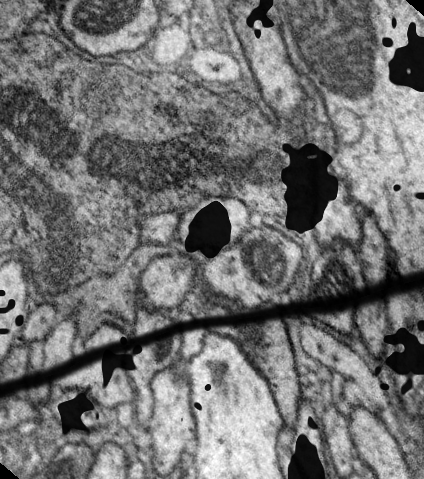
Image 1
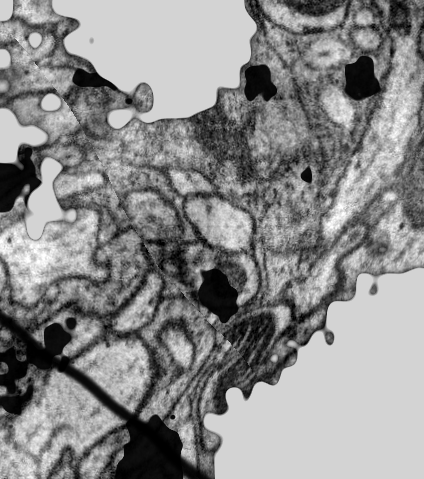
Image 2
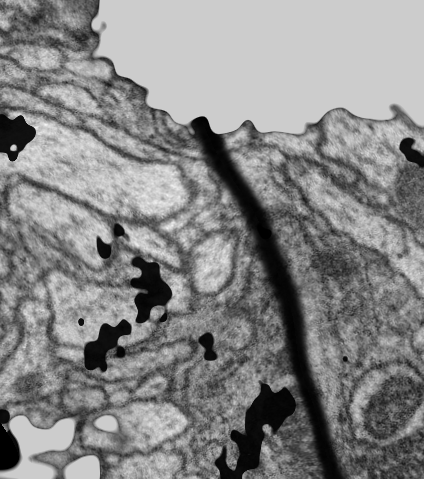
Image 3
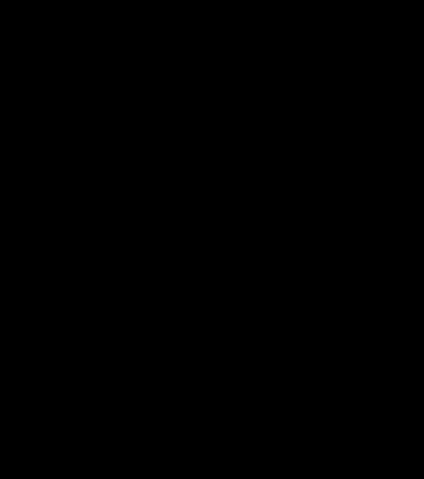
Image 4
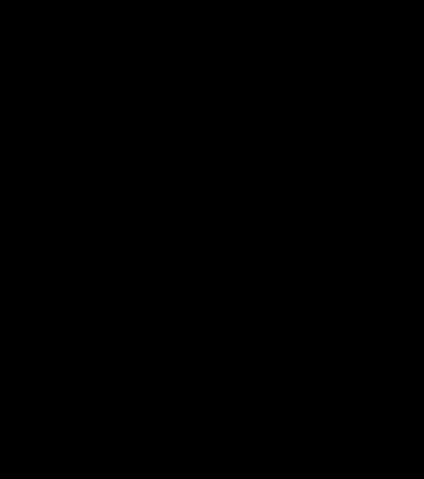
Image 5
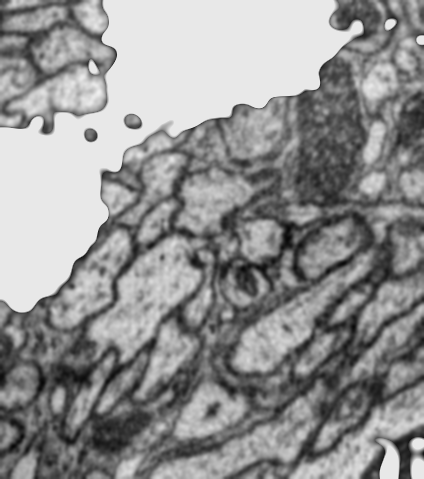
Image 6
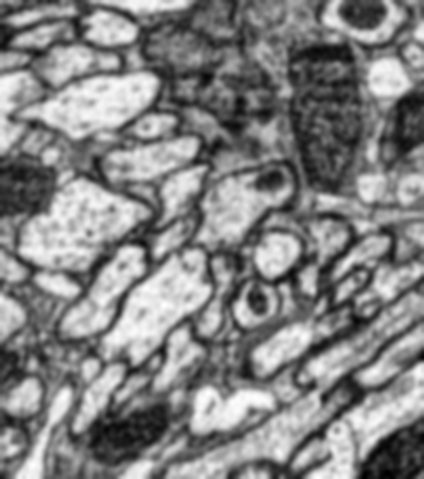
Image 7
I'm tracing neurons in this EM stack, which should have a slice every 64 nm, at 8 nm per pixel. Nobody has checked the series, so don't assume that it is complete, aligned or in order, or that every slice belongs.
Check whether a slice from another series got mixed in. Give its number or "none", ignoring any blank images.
none

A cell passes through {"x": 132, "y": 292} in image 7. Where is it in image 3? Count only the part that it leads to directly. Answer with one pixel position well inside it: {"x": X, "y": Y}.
{"x": 70, "y": 160}

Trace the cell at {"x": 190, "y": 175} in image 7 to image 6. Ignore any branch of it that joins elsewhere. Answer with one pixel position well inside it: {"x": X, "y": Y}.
{"x": 160, "y": 174}

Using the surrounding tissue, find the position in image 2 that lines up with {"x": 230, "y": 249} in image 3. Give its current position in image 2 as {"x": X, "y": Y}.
{"x": 179, "y": 219}

